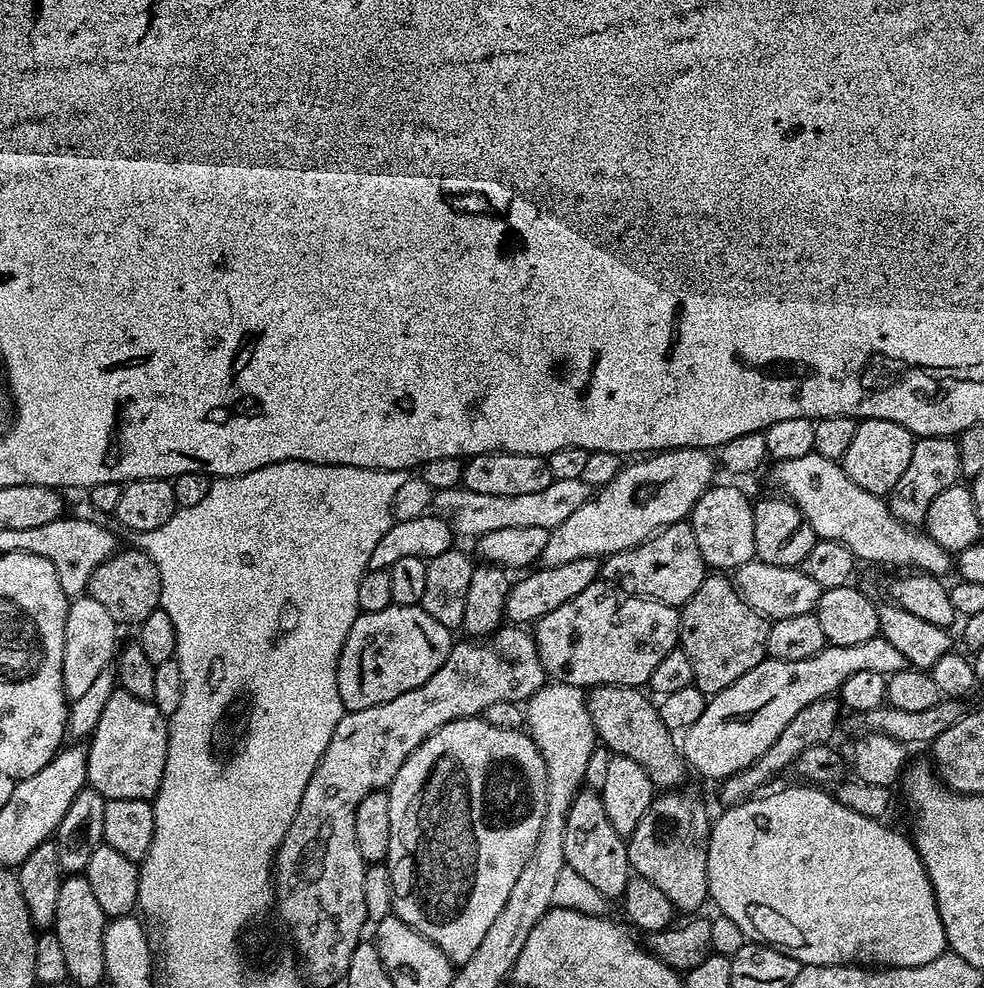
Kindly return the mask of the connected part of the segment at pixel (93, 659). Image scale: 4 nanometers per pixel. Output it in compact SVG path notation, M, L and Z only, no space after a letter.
M77 596L69 603L64 643L64 692L69 701L82 698L98 677L109 671L108 663L117 659L116 628L118 621L93 596Z

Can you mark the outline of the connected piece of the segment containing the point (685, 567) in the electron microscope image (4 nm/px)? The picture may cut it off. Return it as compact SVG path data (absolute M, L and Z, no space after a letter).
M691 523L672 524L663 532L657 533L645 544L632 549L631 552L620 552L603 561L602 572L621 592L633 596L644 596L647 600L657 600L663 604L682 606L702 586L706 575L706 565L702 550L698 550L698 538L694 538Z

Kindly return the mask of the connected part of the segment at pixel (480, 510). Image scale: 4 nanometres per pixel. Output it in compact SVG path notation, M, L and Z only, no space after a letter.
M553 480L546 490L538 494L518 496L495 496L474 494L468 488L459 486L442 489L434 496L434 508L457 533L479 538L500 530L514 530L515 527L532 526L549 530L562 526L566 518L581 508L590 499L590 489L583 480Z

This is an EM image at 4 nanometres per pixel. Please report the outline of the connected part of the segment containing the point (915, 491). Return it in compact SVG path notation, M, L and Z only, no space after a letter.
M926 436L916 440L914 454L910 454L910 466L906 466L906 474L894 486L887 497L888 508L903 524L920 526L928 519L930 504L950 486L960 479L960 446L955 439L947 436Z

